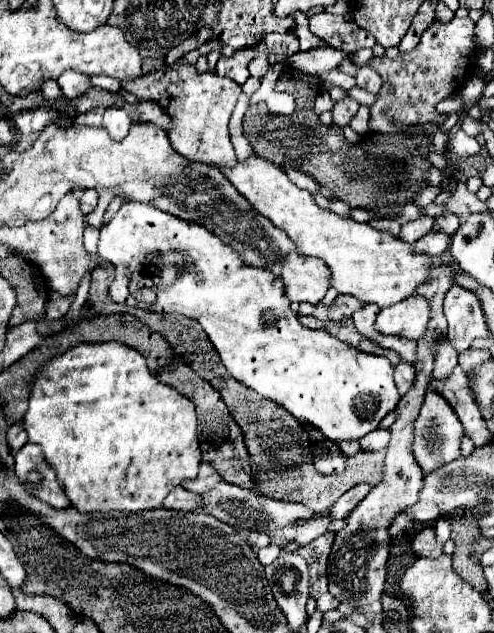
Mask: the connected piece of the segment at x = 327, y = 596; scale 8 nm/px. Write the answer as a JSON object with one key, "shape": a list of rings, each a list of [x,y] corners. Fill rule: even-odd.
{"shape":[[[323,593],[319,599],[316,600],[317,611],[325,613],[325,611],[331,611],[331,609],[337,609],[339,601],[331,595],[331,593]]]}

